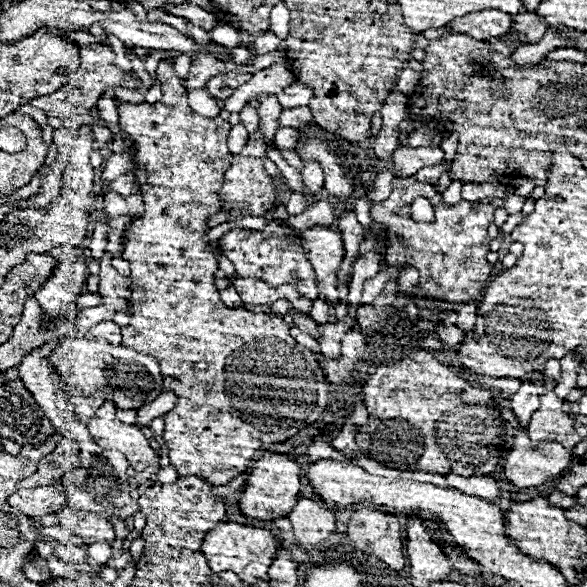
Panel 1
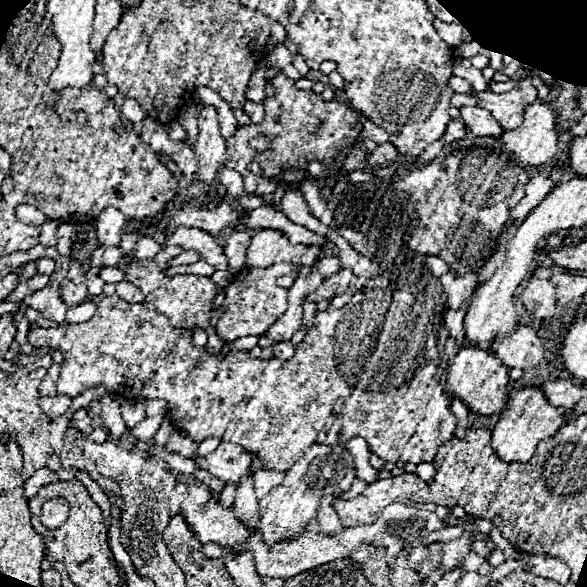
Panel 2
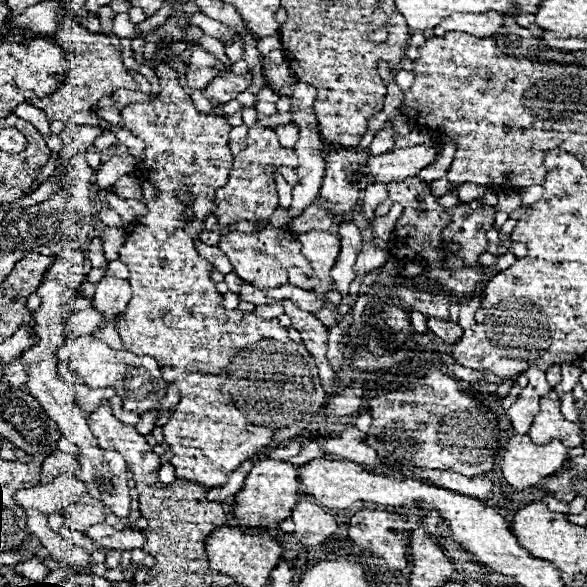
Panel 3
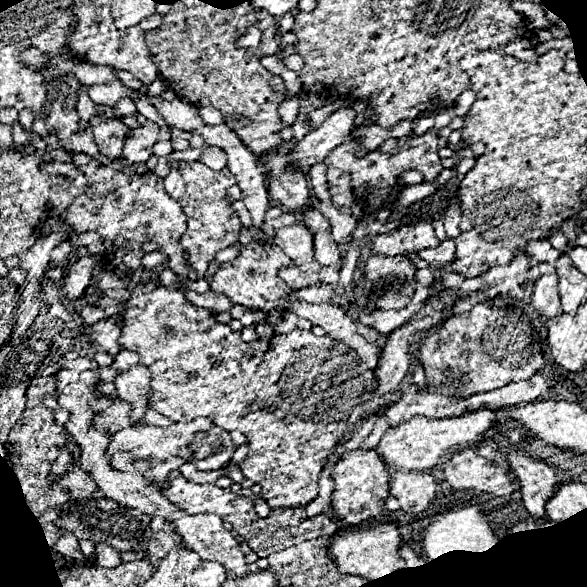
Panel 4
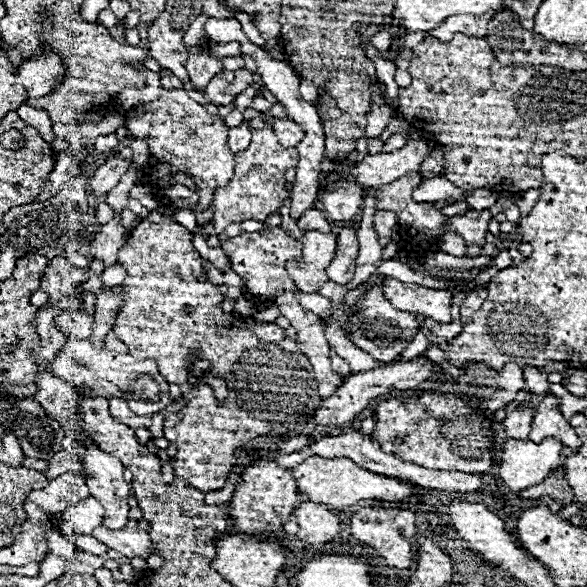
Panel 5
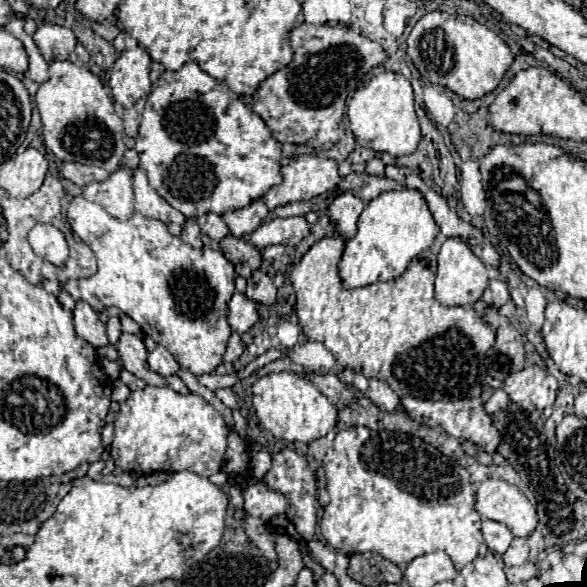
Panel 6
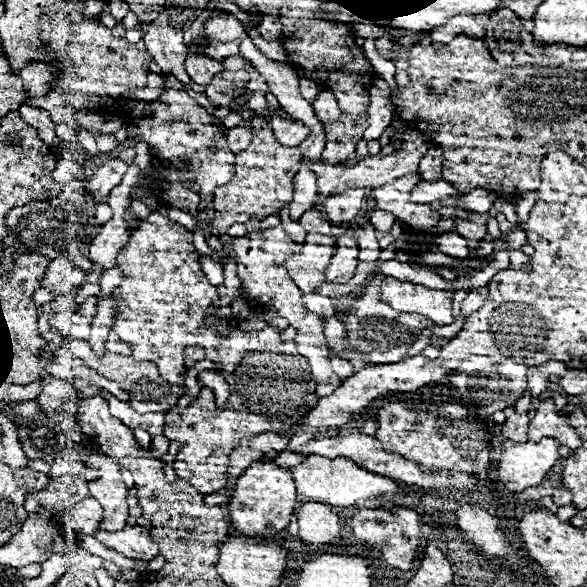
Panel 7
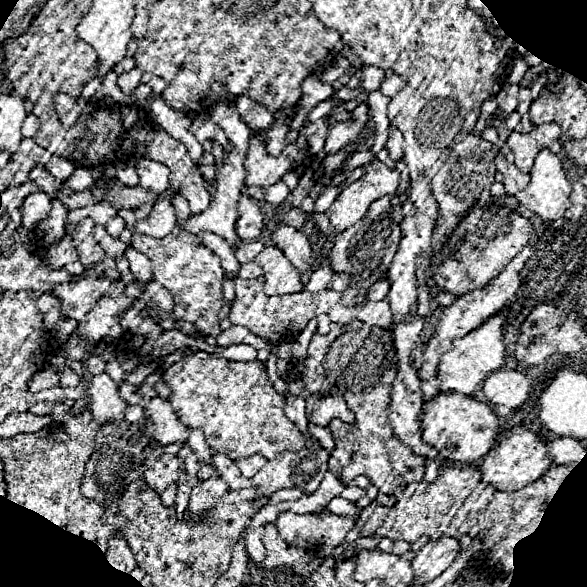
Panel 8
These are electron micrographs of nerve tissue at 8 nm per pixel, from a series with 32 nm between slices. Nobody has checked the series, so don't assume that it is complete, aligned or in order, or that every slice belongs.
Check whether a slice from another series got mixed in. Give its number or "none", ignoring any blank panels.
6

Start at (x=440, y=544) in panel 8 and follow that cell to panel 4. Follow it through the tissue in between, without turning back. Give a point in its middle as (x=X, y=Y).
(x=256, y=586)

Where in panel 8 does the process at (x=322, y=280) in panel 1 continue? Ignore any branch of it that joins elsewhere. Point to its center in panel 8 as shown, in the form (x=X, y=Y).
(x=281, y=279)

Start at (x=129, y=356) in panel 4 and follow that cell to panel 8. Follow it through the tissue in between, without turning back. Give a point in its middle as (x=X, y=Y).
(x=195, y=438)

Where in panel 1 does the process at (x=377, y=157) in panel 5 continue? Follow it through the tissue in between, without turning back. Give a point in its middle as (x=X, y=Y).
(x=407, y=162)

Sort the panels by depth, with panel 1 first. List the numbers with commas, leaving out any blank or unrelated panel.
1, 2, 3, 4, 5, 7, 8

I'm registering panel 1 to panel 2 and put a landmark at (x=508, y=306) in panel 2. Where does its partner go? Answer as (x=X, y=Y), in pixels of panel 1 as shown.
(x=349, y=498)

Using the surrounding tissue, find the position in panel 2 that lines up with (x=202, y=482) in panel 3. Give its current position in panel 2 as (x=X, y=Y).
(x=446, y=441)

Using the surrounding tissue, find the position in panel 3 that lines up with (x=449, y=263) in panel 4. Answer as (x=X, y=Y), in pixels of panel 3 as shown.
(x=448, y=343)

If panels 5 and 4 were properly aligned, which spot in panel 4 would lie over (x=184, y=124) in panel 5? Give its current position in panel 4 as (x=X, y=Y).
(x=122, y=197)

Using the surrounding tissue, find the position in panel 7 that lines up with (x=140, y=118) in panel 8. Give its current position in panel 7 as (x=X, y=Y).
(x=363, y=76)

